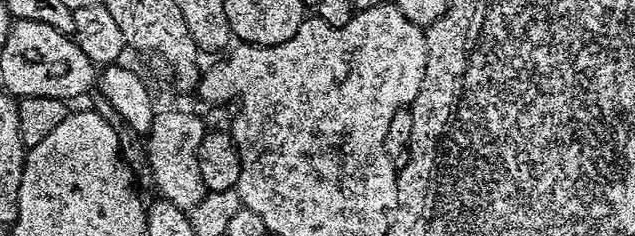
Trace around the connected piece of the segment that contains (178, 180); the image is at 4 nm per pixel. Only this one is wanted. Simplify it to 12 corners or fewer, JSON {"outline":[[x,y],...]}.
{"outline":[[156,112],[145,141],[155,189],[190,211],[207,192],[200,114]]}

